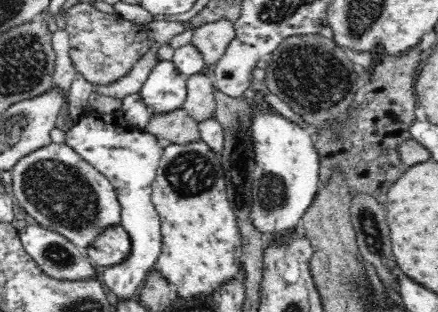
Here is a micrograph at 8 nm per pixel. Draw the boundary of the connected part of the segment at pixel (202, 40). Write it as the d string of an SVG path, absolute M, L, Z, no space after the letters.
M219 19L196 28L191 43L204 56L206 64L213 64L224 55L234 35L236 33L233 21Z

